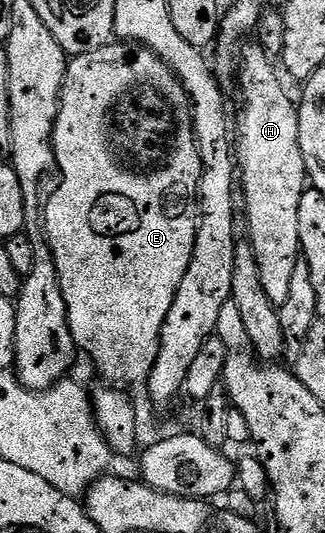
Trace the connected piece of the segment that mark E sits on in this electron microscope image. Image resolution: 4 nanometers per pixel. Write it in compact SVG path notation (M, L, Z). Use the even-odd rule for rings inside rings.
M115 41L109 43L104 49L73 56L66 64L66 80L62 86L62 104L58 107L58 120L54 126L54 152L58 162L58 187L46 200L44 208L44 218L46 221L46 236L50 242L50 248L54 254L54 264L60 273L60 289L64 293L64 305L68 309L68 321L70 322L70 332L74 338L75 348L79 352L87 351L90 359L94 362L94 367L106 378L105 382L110 385L121 385L130 389L133 383L145 384L152 373L152 365L156 365L156 353L158 352L158 342L160 341L160 329L164 329L164 317L168 317L168 309L172 309L172 301L176 301L176 289L180 289L180 281L184 281L184 273L188 273L188 265L192 261L192 253L196 245L198 236L198 216L200 214L200 204L198 201L198 186L202 176L202 158L198 152L198 139L194 136L194 109L184 85L179 81L178 74L166 64L156 52L148 47L143 47L133 41Z

